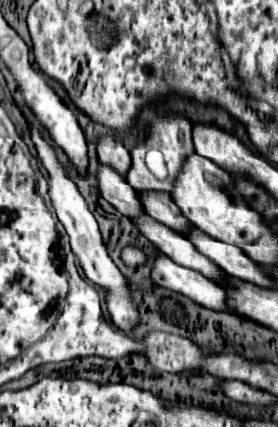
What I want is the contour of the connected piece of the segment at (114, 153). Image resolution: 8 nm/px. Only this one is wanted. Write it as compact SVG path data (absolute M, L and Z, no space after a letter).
M102 134L98 140L98 160L104 164L112 164L112 168L116 168L116 172L120 172L124 176L124 172L128 170L128 164L130 164L130 154L124 148L120 138Z

